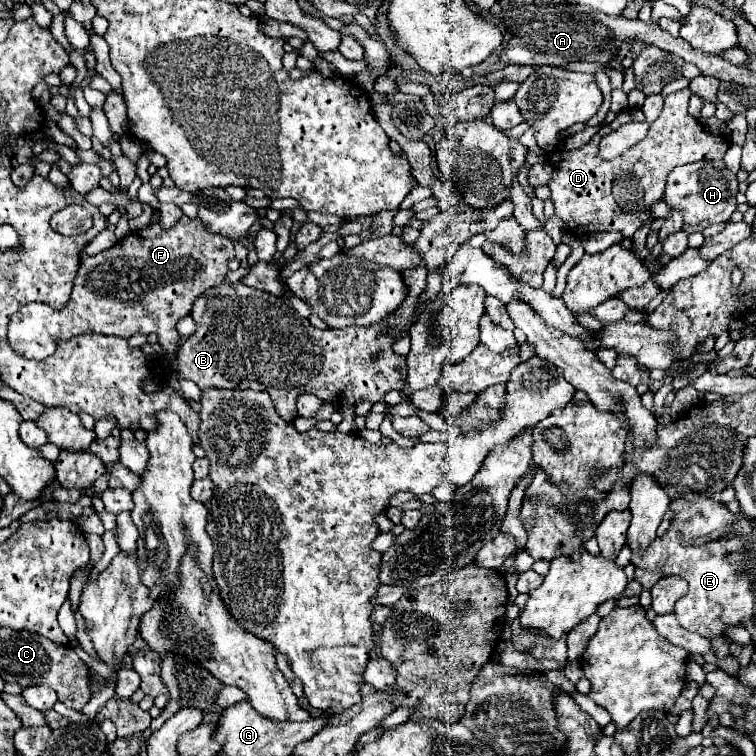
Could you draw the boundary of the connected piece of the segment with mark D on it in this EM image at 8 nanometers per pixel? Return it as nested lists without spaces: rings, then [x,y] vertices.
[[[689,88],[671,93],[664,98],[662,114],[650,122],[650,130],[642,142],[628,148],[614,160],[602,160],[598,156],[600,140],[612,130],[628,124],[632,120],[642,122],[644,114],[640,108],[630,108],[618,112],[616,118],[606,124],[592,140],[576,150],[558,150],[550,154],[554,164],[554,178],[548,184],[552,190],[552,202],[556,214],[566,222],[570,232],[576,236],[616,230],[624,238],[632,238],[636,230],[652,222],[652,206],[662,200],[666,176],[672,168],[696,160],[722,160],[730,148],[730,140],[722,134],[706,132],[704,126],[688,114],[688,104],[692,93]]]

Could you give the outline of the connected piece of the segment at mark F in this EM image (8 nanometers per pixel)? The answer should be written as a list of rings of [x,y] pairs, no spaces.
[[[184,216],[174,228],[164,230],[160,224],[146,226],[136,230],[136,234],[128,234],[122,242],[112,246],[106,252],[96,256],[88,256],[80,262],[78,276],[74,280],[74,290],[70,302],[62,308],[50,308],[48,304],[26,304],[10,318],[10,346],[20,352],[20,356],[30,360],[44,360],[56,352],[56,340],[70,340],[76,334],[84,332],[100,332],[120,338],[130,338],[134,334],[158,334],[160,344],[164,346],[166,354],[176,354],[180,348],[180,334],[176,332],[176,322],[190,314],[194,300],[204,294],[208,288],[220,284],[226,278],[228,262],[234,258],[234,244],[220,236],[206,232],[200,218],[190,220]]]

